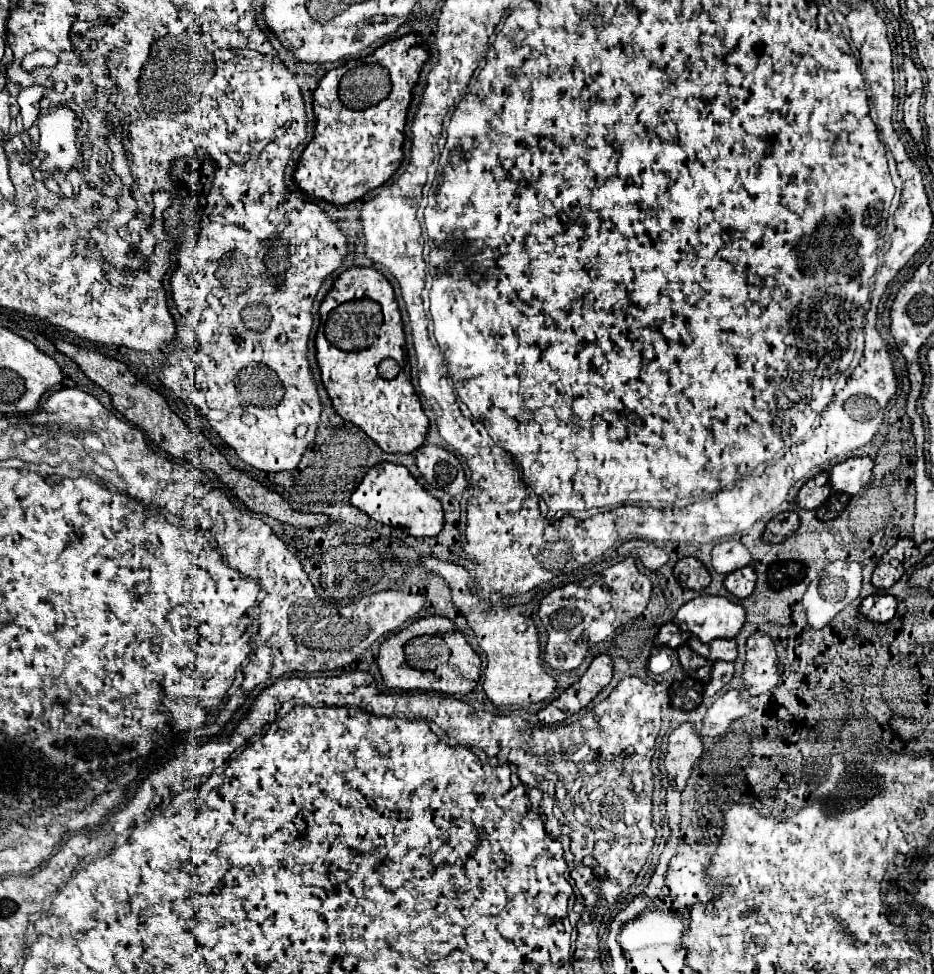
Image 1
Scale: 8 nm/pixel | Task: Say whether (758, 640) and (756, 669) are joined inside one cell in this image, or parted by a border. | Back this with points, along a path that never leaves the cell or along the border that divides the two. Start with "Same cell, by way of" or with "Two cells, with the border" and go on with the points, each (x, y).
Same cell, by way of (758, 656)

